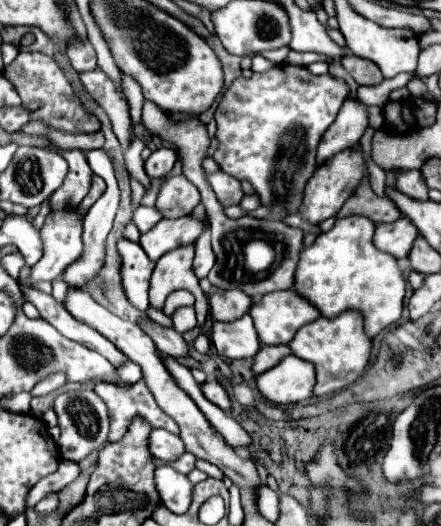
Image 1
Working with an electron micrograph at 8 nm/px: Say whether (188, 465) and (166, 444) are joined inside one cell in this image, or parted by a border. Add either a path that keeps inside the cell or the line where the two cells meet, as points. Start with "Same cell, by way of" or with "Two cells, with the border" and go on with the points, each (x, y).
Two cells, with the border (154, 458), (159, 458), (161, 461), (164, 462), (175, 462), (176, 460), (179, 460), (179, 458), (186, 452), (186, 450)

